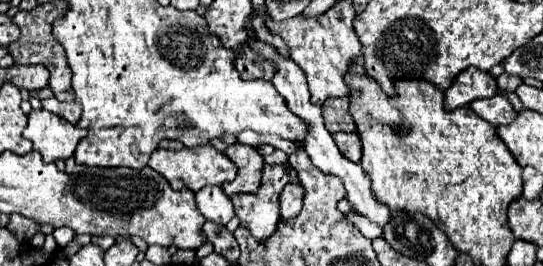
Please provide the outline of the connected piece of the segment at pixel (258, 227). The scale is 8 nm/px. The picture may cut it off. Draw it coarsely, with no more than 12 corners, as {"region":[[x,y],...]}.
{"region":[[282,164],[264,166],[254,194],[230,200],[240,226],[264,242],[278,226]]}

